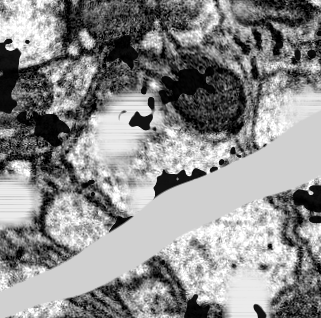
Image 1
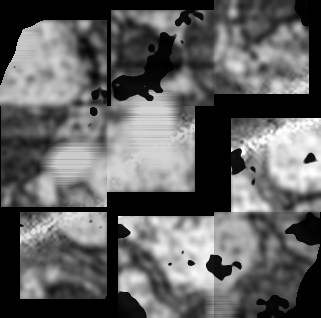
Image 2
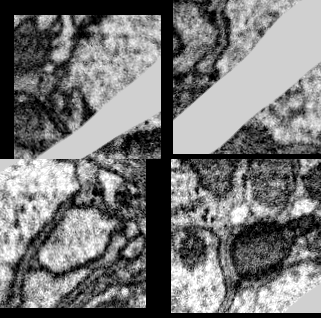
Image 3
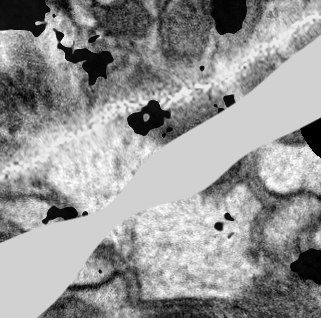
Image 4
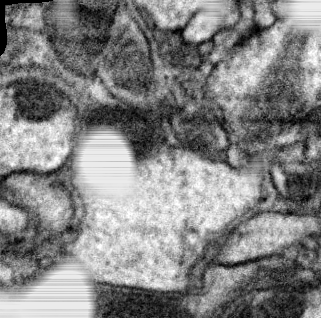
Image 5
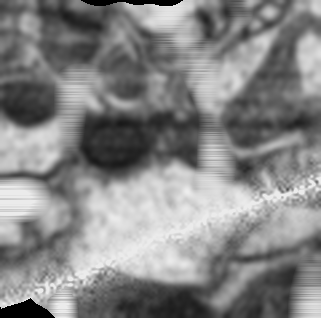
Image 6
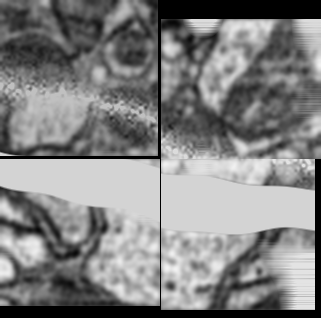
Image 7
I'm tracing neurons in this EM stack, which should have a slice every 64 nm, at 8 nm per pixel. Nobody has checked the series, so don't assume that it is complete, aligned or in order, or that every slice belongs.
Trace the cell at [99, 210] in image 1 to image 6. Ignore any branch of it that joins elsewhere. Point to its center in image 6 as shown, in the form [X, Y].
[290, 226]

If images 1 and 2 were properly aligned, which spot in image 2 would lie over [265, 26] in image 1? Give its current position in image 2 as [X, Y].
[275, 34]

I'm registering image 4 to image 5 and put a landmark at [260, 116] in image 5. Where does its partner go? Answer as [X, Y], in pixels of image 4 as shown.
[52, 90]

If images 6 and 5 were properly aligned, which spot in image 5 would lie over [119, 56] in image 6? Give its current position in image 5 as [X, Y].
[130, 51]

